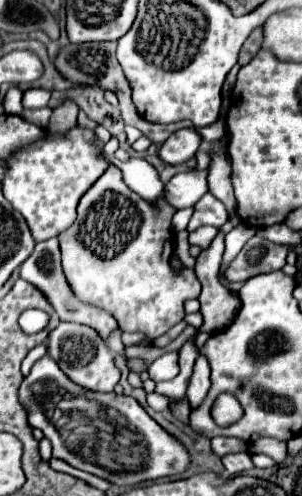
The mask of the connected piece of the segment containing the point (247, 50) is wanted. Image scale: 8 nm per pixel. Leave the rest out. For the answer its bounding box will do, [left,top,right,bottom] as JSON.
[239,28,263,66]

